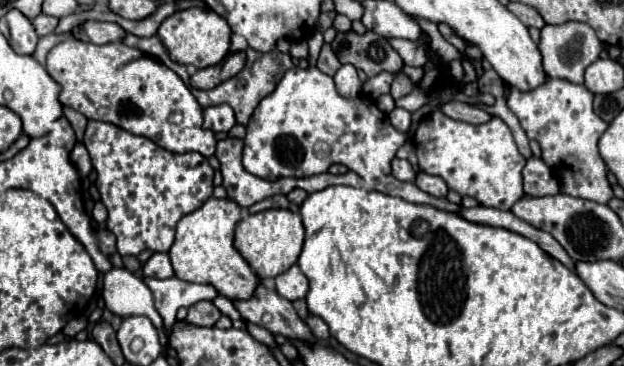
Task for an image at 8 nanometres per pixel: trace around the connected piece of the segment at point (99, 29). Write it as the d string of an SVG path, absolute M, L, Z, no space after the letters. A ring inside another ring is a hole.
M85 21L85 25L73 29L73 37L81 41L89 41L95 45L105 45L111 41L119 41L125 37L125 31L117 23L103 21Z

